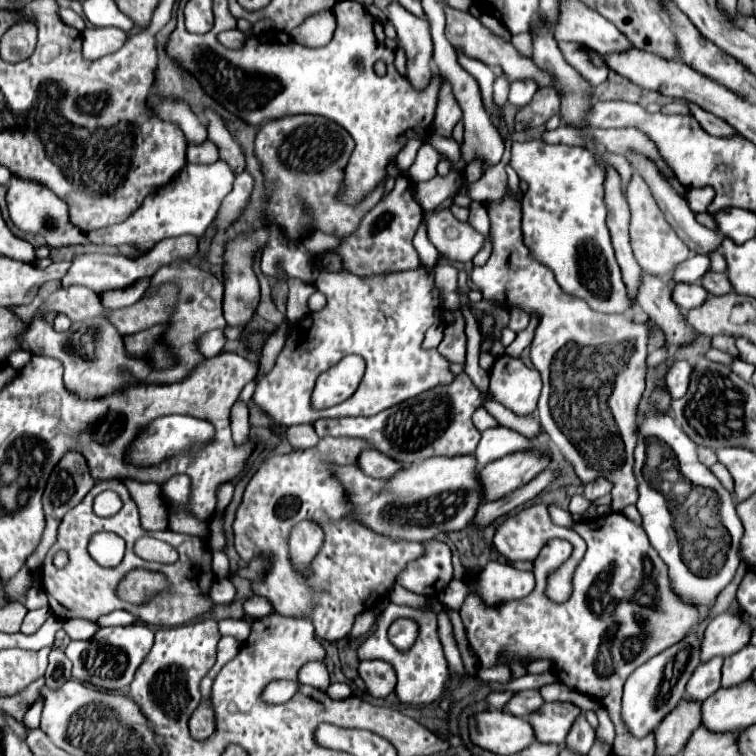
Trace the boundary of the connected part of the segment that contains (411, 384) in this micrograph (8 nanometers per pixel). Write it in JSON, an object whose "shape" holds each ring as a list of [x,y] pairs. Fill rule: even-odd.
{"shape":[[[418,267],[394,275],[380,275],[372,279],[356,277],[348,271],[344,273],[320,273],[316,279],[318,291],[322,291],[328,299],[326,307],[318,313],[308,313],[296,327],[290,327],[286,347],[282,349],[276,367],[260,379],[256,385],[256,391],[252,395],[252,401],[266,411],[276,423],[280,425],[300,425],[300,423],[314,423],[318,417],[370,417],[386,407],[394,407],[396,403],[402,403],[406,399],[412,399],[420,395],[422,391],[430,391],[438,385],[450,385],[454,381],[454,373],[450,371],[450,361],[438,351],[438,349],[424,349],[424,333],[430,325],[434,325],[440,319],[440,293],[434,285],[434,269],[430,267]],[[356,353],[362,355],[366,361],[366,373],[352,397],[346,401],[326,409],[326,411],[314,411],[310,407],[310,393],[314,389],[316,377],[330,367],[334,367],[342,357]]]}

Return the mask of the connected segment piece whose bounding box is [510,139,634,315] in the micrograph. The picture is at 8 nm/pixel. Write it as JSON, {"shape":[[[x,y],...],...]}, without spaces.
{"shape":[[[542,139],[534,141],[512,141],[510,143],[510,167],[518,173],[522,181],[526,181],[528,193],[524,193],[522,201],[522,233],[524,245],[530,249],[532,257],[550,267],[558,285],[564,293],[584,299],[590,309],[608,315],[628,315],[628,309],[634,307],[634,299],[628,295],[628,289],[622,281],[620,267],[614,257],[614,249],[610,243],[610,233],[606,227],[606,207],[602,203],[602,183],[604,175],[602,169],[594,163],[594,157],[584,147],[570,147],[570,145],[552,145]]]}

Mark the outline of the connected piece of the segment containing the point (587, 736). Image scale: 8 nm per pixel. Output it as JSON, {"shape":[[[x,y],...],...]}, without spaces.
{"shape":[[[584,713],[578,717],[578,723],[574,723],[570,735],[566,737],[566,747],[570,753],[578,753],[578,755],[588,755],[592,743],[594,743],[594,729],[590,727],[590,723],[586,721]]]}

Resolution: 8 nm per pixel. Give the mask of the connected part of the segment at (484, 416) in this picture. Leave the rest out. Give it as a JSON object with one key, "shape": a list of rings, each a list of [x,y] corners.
{"shape":[[[478,407],[476,413],[474,413],[474,425],[476,425],[480,431],[484,431],[484,429],[490,429],[490,427],[494,427],[494,425],[498,425],[498,423],[496,423],[496,419],[494,419],[484,407]]]}

